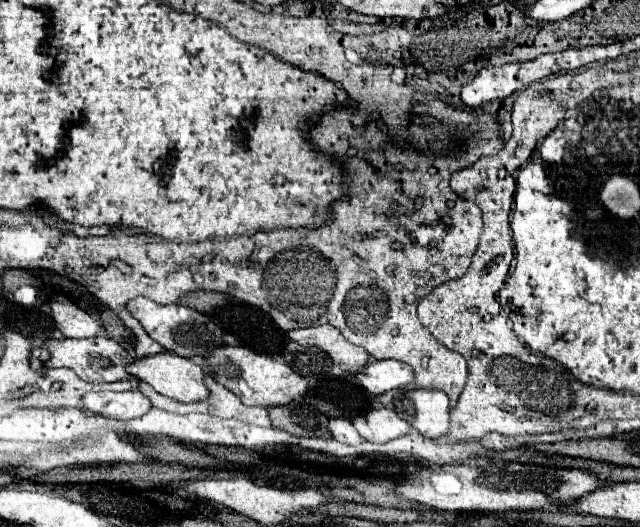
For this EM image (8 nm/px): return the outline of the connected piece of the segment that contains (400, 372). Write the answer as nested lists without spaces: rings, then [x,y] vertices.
[[[371,360],[371,364],[363,372],[359,372],[357,380],[369,394],[379,396],[389,390],[407,388],[415,380],[415,372],[405,362]]]

